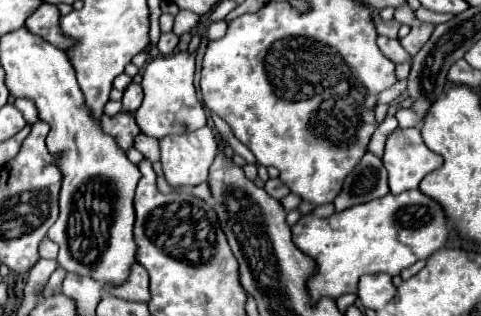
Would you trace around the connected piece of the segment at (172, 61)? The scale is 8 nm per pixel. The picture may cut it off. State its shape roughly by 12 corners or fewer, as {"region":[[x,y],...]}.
{"region":[[157,56],[143,72],[135,120],[163,136],[207,124],[195,56]]}

